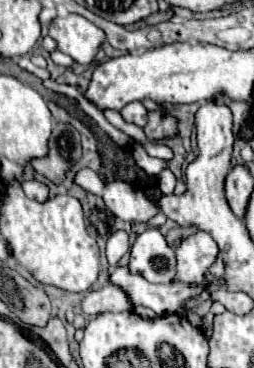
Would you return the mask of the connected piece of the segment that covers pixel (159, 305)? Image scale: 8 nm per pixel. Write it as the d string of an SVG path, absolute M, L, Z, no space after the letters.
M119 265L111 271L111 283L119 285L133 305L145 305L157 315L179 313L191 299L197 299L201 291L209 289L203 283L155 285L141 275L133 275L127 265Z

